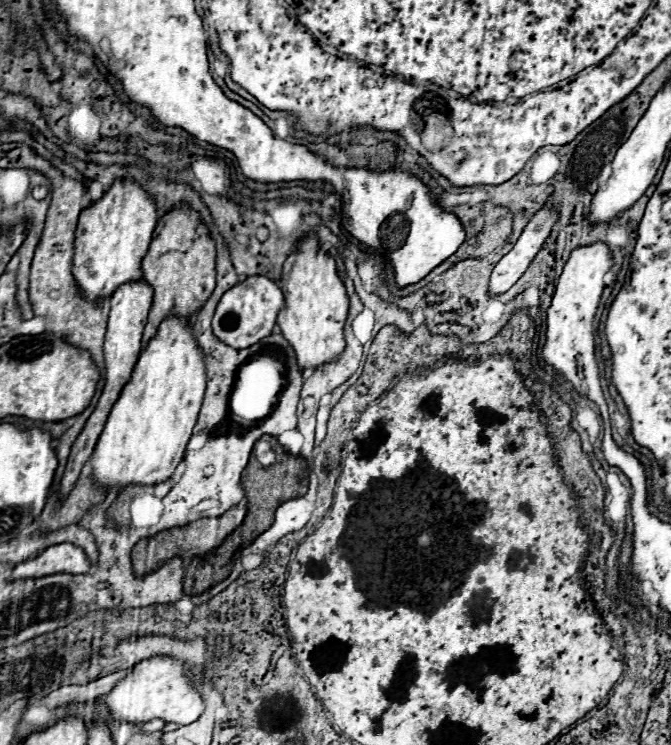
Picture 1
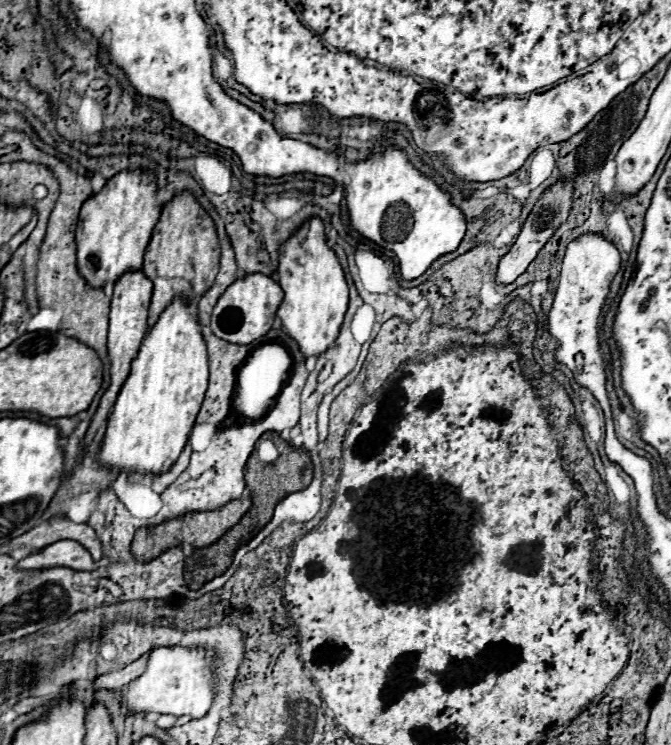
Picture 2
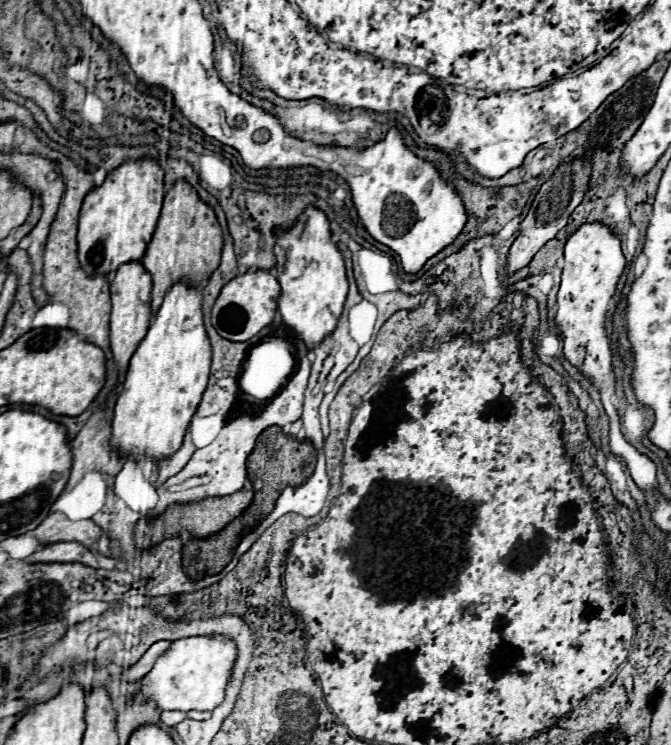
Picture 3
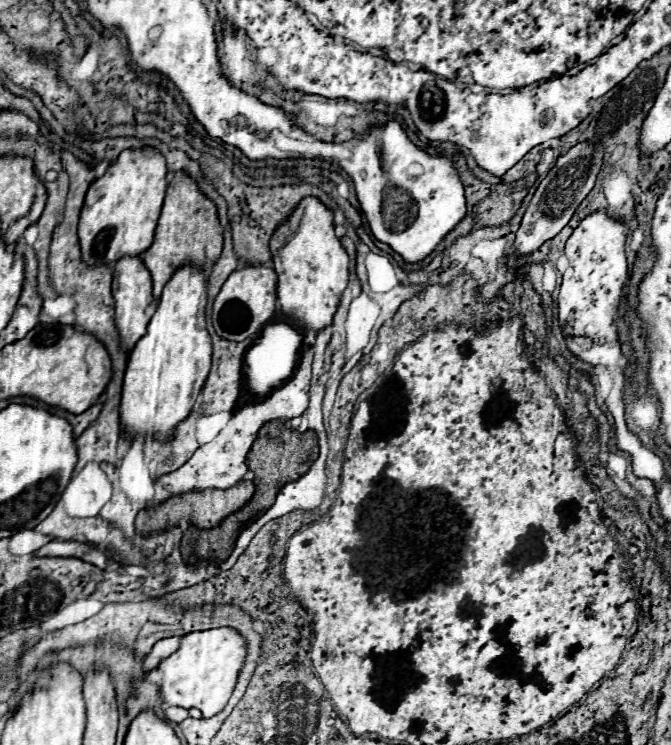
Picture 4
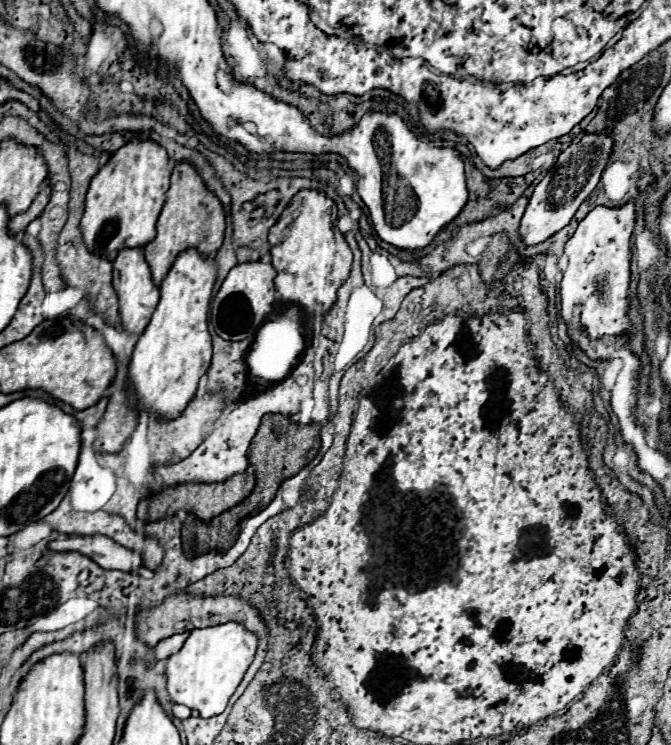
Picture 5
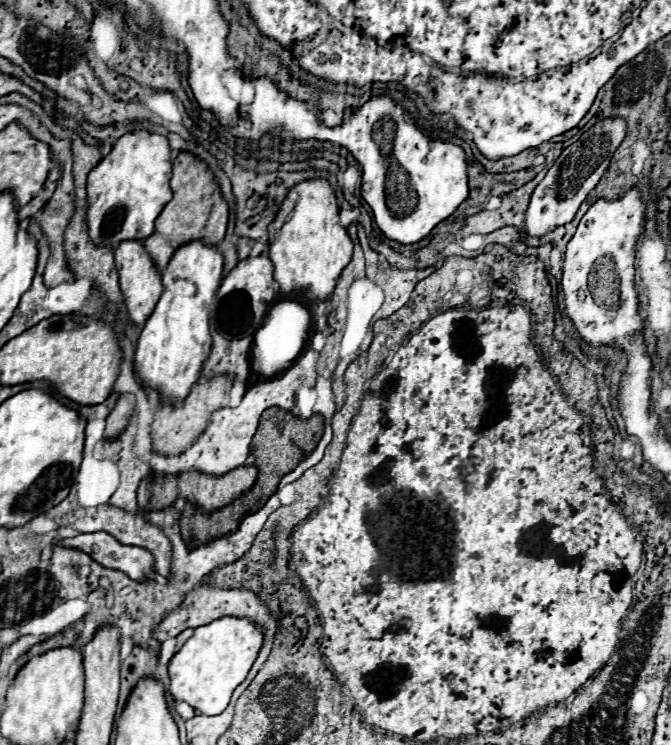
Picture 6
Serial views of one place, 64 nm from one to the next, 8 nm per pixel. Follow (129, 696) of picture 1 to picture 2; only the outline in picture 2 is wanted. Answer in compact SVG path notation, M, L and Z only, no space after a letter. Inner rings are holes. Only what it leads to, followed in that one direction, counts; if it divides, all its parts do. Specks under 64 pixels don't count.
M158 648L150 654L146 670L136 680L128 682L118 696L120 706L126 708L126 714L172 714L176 718L188 716L190 720L202 718L212 702L216 690L216 676L210 672L210 660L204 650L186 650L186 648Z

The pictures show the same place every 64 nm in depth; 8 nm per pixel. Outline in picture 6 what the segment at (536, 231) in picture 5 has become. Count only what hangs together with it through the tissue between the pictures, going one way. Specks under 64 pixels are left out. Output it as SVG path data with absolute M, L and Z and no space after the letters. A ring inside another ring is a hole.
M606 118L596 126L592 126L588 132L584 132L578 142L562 150L560 158L548 170L546 178L536 186L530 198L530 206L526 210L526 224L524 224L524 234L528 238L542 238L552 228L572 222L580 204L588 198L588 194L596 188L602 174L606 172L612 160L612 154L624 140L624 134L626 134L626 124L622 118L616 118L616 120Z

